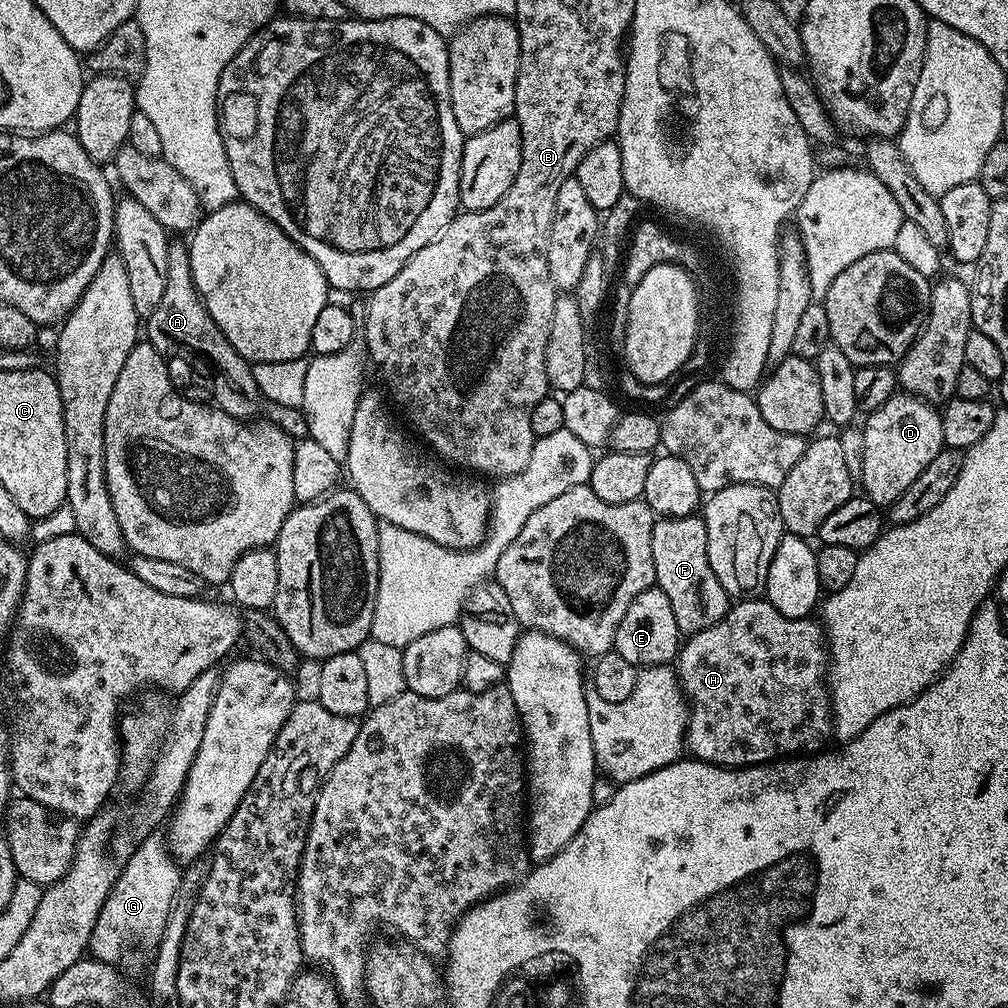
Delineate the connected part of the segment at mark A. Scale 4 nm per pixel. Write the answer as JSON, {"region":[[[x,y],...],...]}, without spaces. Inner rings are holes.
{"region":[[[169,243],[166,254],[166,286],[162,302],[158,302],[154,314],[146,317],[146,340],[165,358],[177,356],[180,360],[197,364],[212,387],[211,399],[223,412],[241,422],[253,419],[251,416],[262,405],[262,397],[255,384],[252,364],[244,360],[242,354],[234,350],[234,346],[230,346],[226,334],[218,330],[214,318],[210,318],[206,306],[200,301],[194,278],[190,274],[187,243]]]}

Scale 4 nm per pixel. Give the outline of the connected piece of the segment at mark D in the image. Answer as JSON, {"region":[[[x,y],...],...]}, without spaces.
{"region":[[[897,394],[890,397],[878,410],[867,413],[865,420],[868,421],[863,421],[862,427],[866,438],[866,458],[863,459],[859,483],[864,486],[862,492],[868,499],[881,506],[889,506],[922,474],[922,470],[929,466],[934,456],[945,449],[942,418],[940,412],[927,400],[919,400],[916,396],[907,394]]]}

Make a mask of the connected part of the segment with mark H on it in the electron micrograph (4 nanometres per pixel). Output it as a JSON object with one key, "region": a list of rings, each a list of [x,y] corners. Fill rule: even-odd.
{"region":[[[744,598],[733,603],[729,607],[728,613],[714,626],[701,632],[691,633],[683,641],[678,652],[678,659],[674,664],[678,683],[690,705],[686,733],[687,751],[695,759],[704,760],[708,764],[720,764],[723,768],[747,768],[750,764],[766,764],[770,760],[779,760],[797,754],[812,754],[823,749],[825,747],[824,739],[827,736],[831,737],[834,732],[830,715],[830,697],[826,687],[826,665],[829,660],[825,633],[815,619],[786,618],[767,598]]]}

